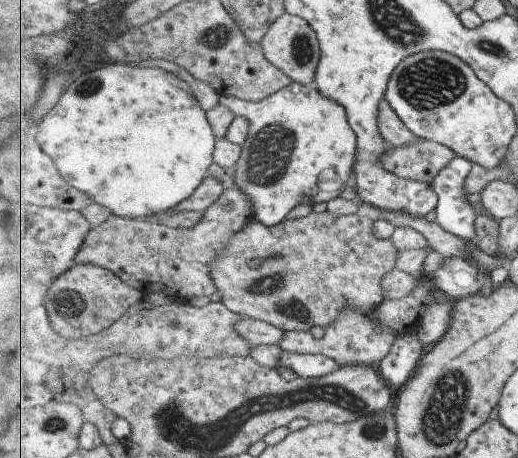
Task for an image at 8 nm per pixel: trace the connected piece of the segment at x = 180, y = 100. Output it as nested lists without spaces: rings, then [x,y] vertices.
[[[107,61],[104,68],[98,68],[94,72],[84,72],[79,76],[72,76],[70,84],[64,94],[59,96],[59,102],[53,110],[40,123],[39,132],[35,140],[44,150],[44,153],[53,159],[61,175],[78,190],[84,191],[94,199],[96,203],[103,207],[108,207],[115,216],[130,217],[131,219],[142,218],[142,216],[154,215],[162,210],[177,207],[183,200],[192,196],[197,188],[202,184],[204,178],[208,177],[210,166],[215,163],[217,137],[212,132],[212,126],[206,118],[207,111],[200,106],[196,96],[192,93],[189,84],[166,70],[160,68],[140,68],[130,63],[113,63]]]

